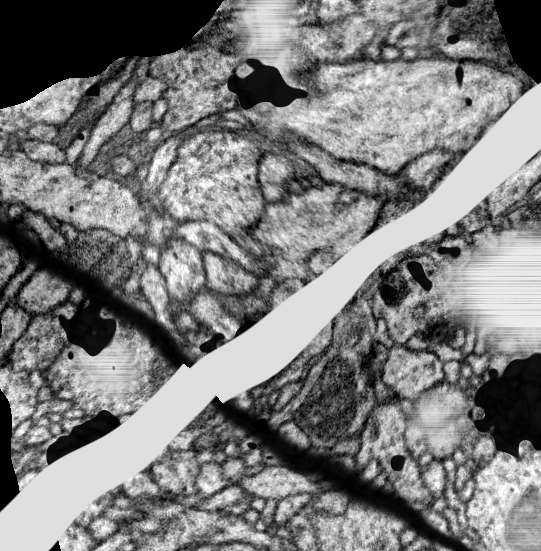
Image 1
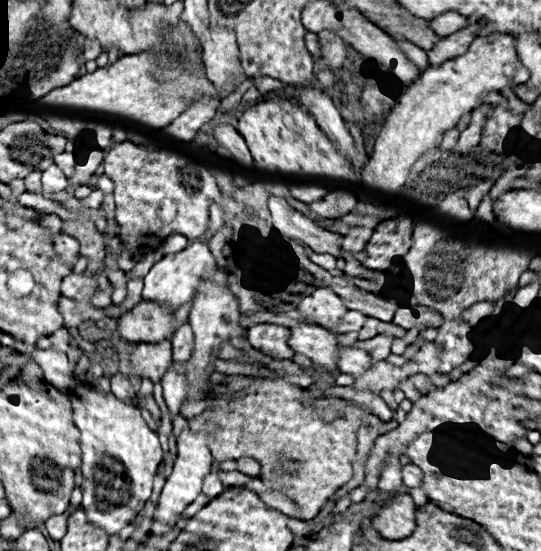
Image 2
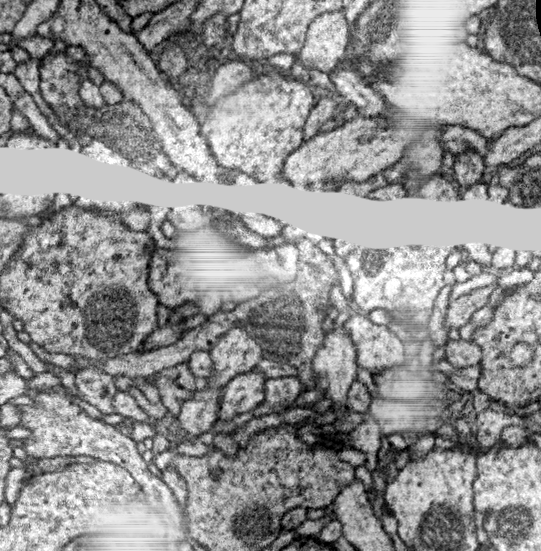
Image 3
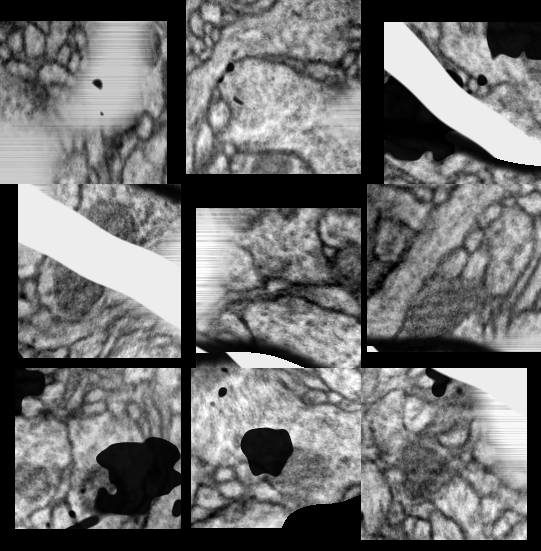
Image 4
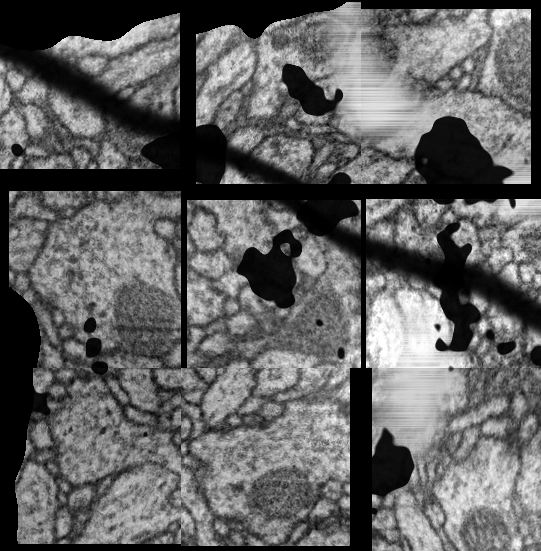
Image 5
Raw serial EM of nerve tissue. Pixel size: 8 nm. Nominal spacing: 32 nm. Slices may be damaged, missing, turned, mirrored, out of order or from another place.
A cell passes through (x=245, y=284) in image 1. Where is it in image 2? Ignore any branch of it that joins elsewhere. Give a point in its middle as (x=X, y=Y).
(x=341, y=202)

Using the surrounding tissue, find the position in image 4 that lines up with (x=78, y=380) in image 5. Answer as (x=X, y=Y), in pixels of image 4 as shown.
(x=140, y=328)

